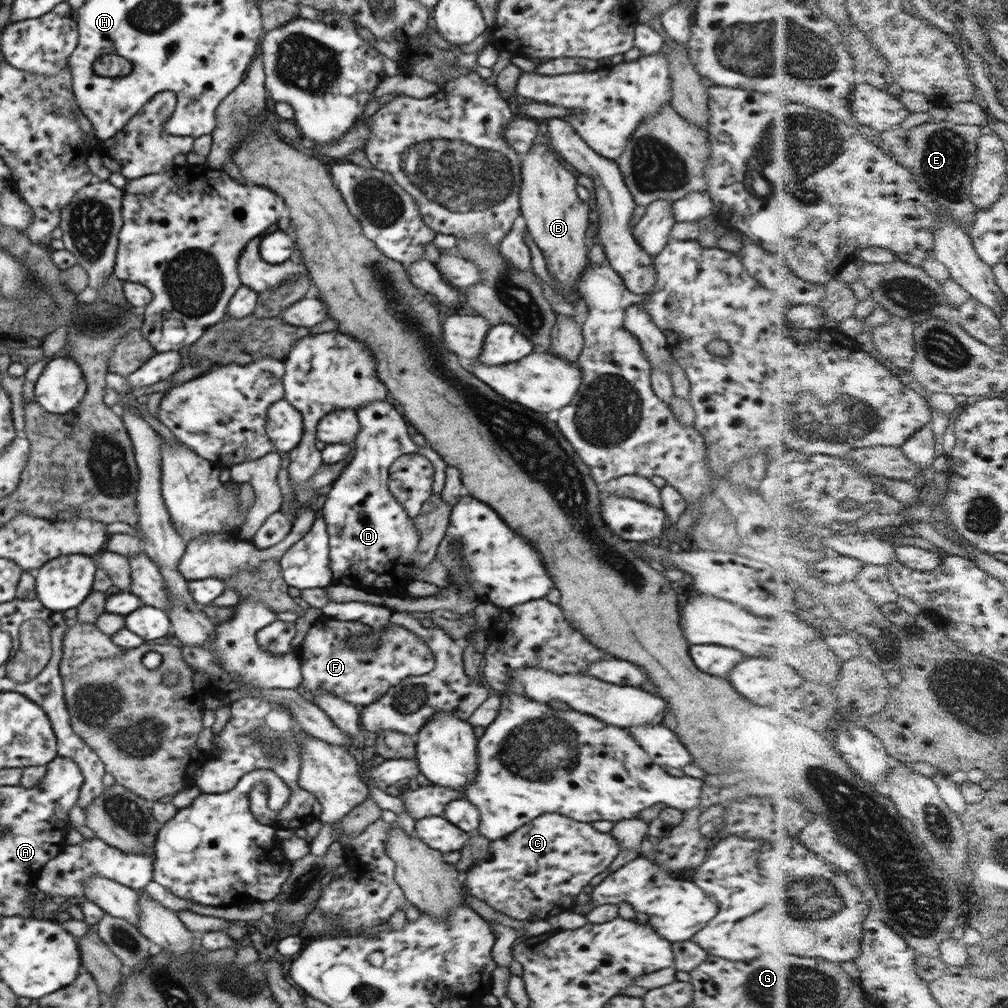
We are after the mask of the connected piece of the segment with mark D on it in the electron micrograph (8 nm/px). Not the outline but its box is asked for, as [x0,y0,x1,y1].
[322,400,447,597]

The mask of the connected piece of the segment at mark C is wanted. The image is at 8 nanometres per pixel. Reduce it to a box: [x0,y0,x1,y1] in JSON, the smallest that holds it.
[462,812,620,920]

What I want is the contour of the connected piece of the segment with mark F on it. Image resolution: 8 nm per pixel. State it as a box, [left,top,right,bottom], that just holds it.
[298,614,435,707]

